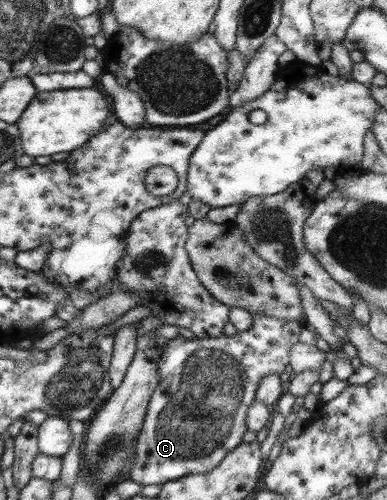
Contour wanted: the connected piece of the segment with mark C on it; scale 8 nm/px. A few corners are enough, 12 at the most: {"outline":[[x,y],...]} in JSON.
{"outline":[[304,324],[169,339],[133,482],[204,474],[242,443]]}

